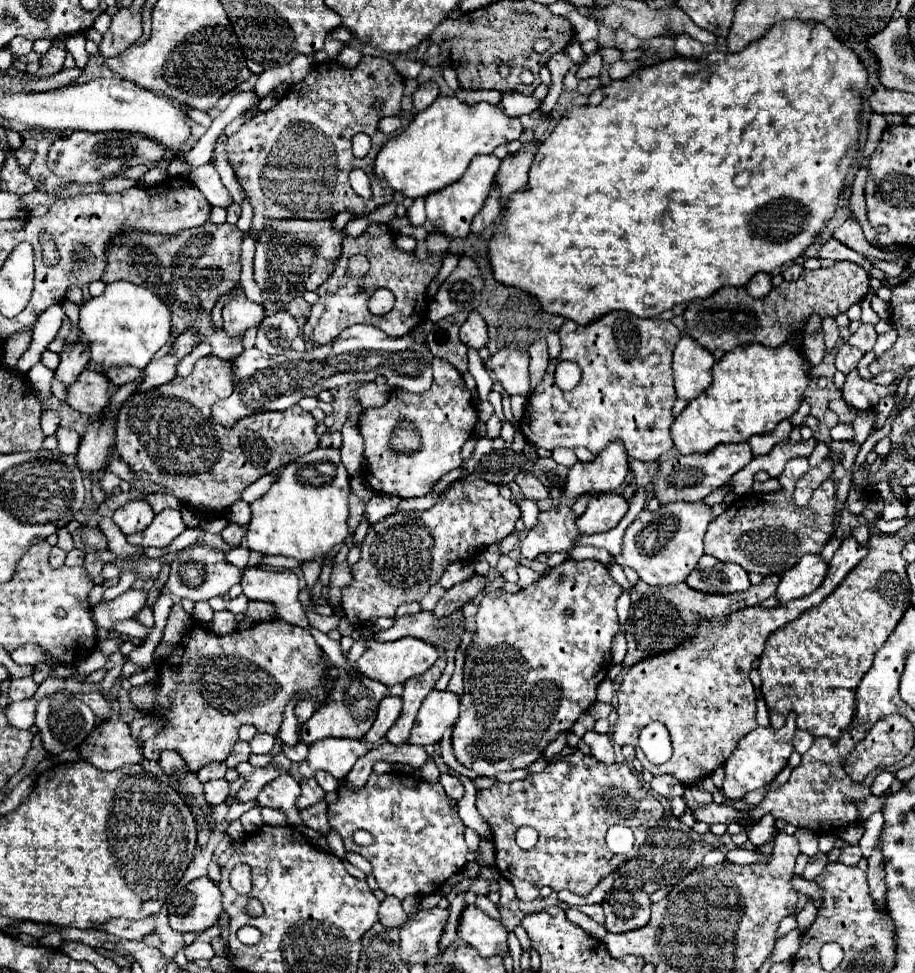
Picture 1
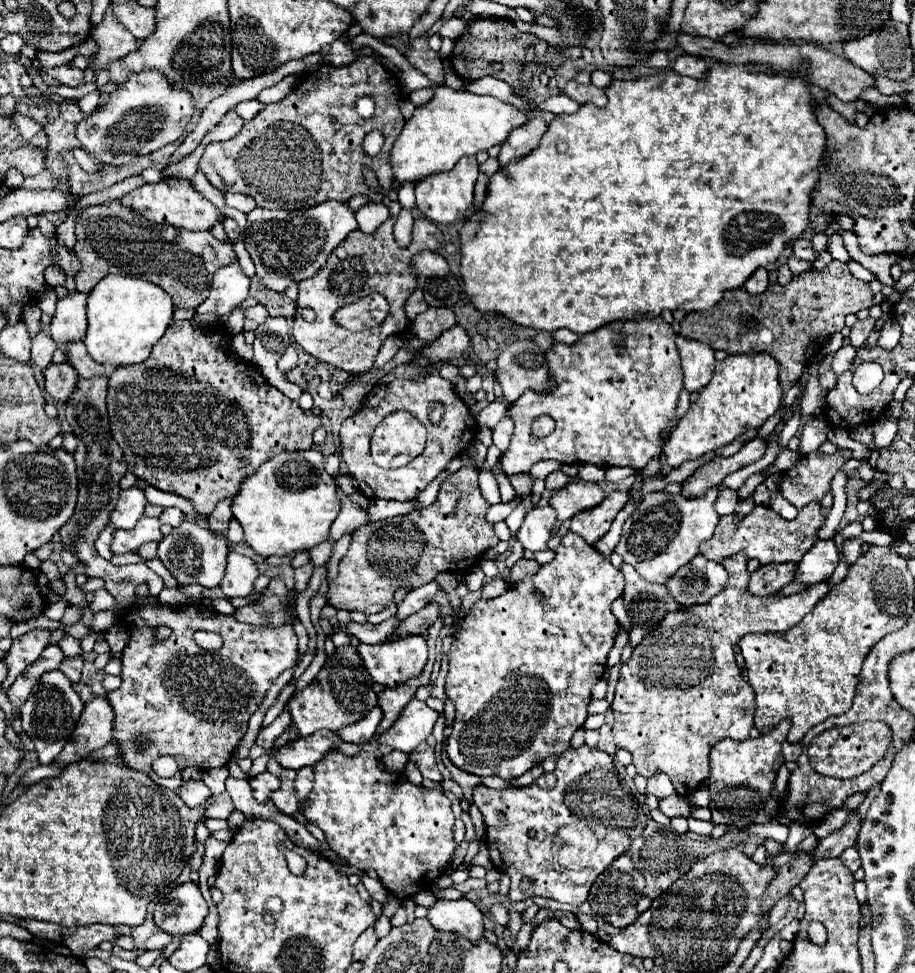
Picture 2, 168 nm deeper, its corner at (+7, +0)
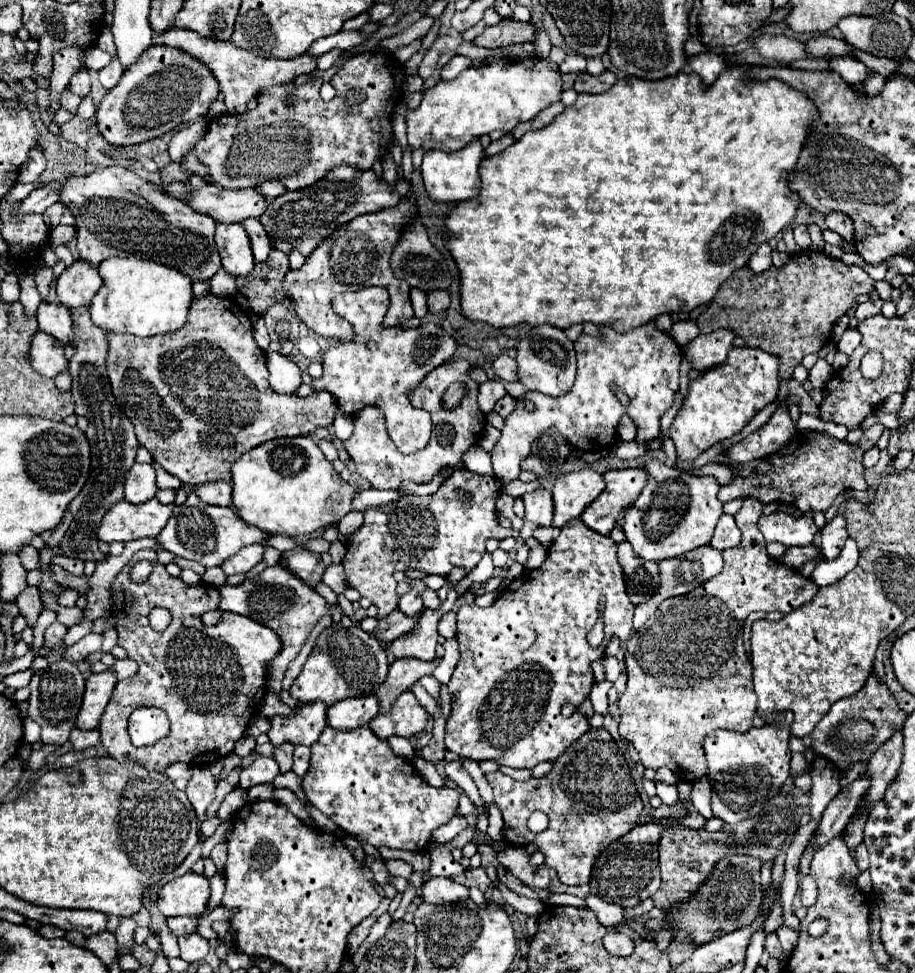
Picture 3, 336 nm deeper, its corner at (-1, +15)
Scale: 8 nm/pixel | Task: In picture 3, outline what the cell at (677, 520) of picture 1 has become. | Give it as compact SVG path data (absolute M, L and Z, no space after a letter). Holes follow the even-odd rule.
M649 459L645 469L649 473L649 483L623 517L623 531L633 551L641 559L663 561L709 545L713 529L723 515L723 503L717 499L719 481L715 477L693 477L659 459Z

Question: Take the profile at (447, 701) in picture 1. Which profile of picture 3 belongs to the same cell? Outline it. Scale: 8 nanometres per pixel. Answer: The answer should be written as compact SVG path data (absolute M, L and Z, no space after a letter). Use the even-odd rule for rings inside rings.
M411 691L401 693L397 701L391 705L391 711L387 715L375 715L369 721L369 729L379 737L379 739L389 739L391 735L397 737L413 737L421 731L425 731L429 723L429 715L425 709L421 709L419 701Z

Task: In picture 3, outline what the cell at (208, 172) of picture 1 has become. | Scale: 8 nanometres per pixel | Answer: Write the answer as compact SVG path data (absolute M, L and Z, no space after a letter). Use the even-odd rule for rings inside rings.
M269 181L269 183L263 183L259 187L255 187L259 193L265 193L269 199L273 197L279 197L285 193L285 183L283 181Z

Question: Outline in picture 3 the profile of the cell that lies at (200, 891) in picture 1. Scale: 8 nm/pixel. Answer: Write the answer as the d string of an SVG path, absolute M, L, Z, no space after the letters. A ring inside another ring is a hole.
M197 873L175 877L159 889L157 905L165 917L199 915L207 909L209 881Z

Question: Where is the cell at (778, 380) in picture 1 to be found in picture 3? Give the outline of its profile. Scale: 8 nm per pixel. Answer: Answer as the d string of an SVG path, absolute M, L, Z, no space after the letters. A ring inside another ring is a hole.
M733 347L723 365L713 367L689 381L689 393L683 407L669 427L669 437L675 443L679 459L691 463L715 443L737 435L757 411L777 397L777 393L777 357L753 347Z

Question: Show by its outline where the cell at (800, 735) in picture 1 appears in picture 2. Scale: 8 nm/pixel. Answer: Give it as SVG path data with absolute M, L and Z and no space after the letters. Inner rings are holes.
M787 740L783 742L783 758L785 760L797 760L801 756L801 752L803 752L803 746L799 742L795 742L795 744L789 744Z

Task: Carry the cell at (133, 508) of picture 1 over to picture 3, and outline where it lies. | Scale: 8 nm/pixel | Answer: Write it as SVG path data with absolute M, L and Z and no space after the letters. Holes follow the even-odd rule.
M135 463L129 473L125 473L125 501L139 505L153 499L155 493L155 469L151 465Z

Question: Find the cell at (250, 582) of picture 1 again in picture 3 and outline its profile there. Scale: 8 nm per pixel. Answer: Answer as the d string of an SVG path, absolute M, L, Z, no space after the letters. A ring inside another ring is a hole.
M249 545L241 549L237 555L229 557L229 561L223 561L225 575L237 575L253 569L263 559L263 545Z

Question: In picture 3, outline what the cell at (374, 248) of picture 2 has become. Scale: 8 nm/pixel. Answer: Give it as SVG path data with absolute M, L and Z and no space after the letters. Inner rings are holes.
M403 199L397 207L379 213L367 213L355 217L353 221L345 223L341 229L333 231L327 239L323 239L317 249L305 259L303 267L291 269L283 279L285 295L295 303L295 313L301 321L323 337L333 339L349 339L353 337L351 325L333 313L331 303L333 297L345 291L355 291L355 281L361 281L363 287L379 285L385 287L389 293L389 313L385 315L385 327L397 327L413 317L413 307L409 301L409 285L401 279L393 277L389 267L389 257L393 251L393 243L399 241L399 233L403 231L405 223L417 217L417 207L413 201Z

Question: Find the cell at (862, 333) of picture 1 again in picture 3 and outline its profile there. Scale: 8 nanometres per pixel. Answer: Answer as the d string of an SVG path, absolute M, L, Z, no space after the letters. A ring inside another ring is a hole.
M869 299L865 303L859 303L855 307L855 319L863 321L867 317L873 317L873 315L881 313L881 305L883 305L883 299Z

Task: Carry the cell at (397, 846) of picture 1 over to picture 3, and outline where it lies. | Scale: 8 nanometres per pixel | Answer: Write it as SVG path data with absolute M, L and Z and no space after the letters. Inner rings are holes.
M325 727L321 737L311 745L311 765L303 777L303 791L319 811L323 811L349 835L361 837L373 847L389 845L407 851L423 851L431 839L431 831L445 825L453 817L459 801L459 793L455 789L435 789L427 785L411 763L397 757L387 741L377 739L377 735L367 727L349 731Z

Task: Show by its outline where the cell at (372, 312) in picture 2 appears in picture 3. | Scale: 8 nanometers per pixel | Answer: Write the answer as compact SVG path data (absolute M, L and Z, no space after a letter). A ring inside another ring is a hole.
M365 287L335 297L335 313L353 325L355 335L349 341L339 341L321 355L323 375L313 381L311 387L317 391L329 391L335 397L337 405L341 405L343 411L351 417L355 417L367 405L379 407L385 415L387 433L393 439L395 447L401 453L409 455L429 443L433 427L431 415L423 409L415 409L409 401L409 395L427 373L455 355L457 343L433 321L415 329L383 327L383 317L388 305L389 295L381 287Z

